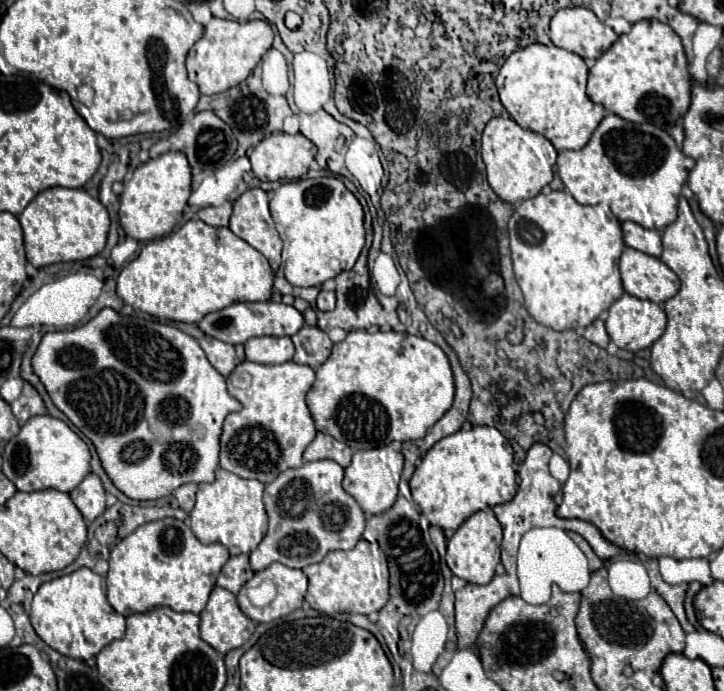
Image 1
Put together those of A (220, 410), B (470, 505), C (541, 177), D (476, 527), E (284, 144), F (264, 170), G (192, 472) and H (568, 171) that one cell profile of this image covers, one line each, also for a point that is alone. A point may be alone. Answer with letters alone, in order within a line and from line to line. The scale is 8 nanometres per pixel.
A G
B
C
D
E F
H

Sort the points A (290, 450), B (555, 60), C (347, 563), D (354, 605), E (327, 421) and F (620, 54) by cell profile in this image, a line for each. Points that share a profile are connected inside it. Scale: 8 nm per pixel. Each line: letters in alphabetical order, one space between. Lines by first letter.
A
B
C D
E
F

